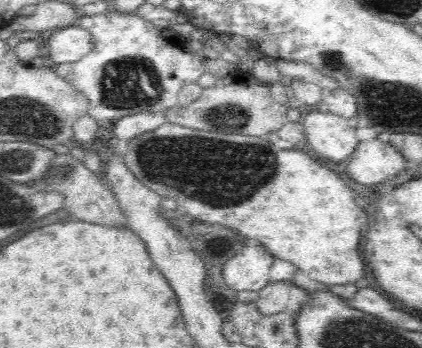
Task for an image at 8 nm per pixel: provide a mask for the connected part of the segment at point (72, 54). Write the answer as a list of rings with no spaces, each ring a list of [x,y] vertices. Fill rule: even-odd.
[[[74,24],[56,29],[48,34],[44,43],[50,49],[49,64],[74,64],[92,50],[93,40],[90,32]]]

